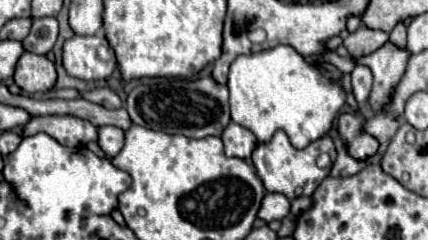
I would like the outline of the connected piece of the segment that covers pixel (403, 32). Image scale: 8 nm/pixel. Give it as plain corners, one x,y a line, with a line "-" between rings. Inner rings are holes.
399,22
399,24
393,28
393,32
389,34
389,38
391,38
391,42
395,42
397,46
405,48
405,38
407,38
407,26
405,26
405,22

